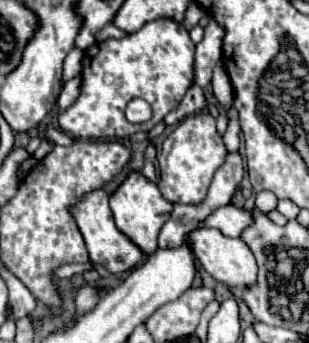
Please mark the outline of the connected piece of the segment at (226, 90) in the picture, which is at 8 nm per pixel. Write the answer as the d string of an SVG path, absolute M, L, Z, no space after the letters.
M217 63L213 69L213 93L217 97L217 101L223 105L223 109L227 111L229 105L233 103L233 87L231 87L231 79L223 67L223 63Z

